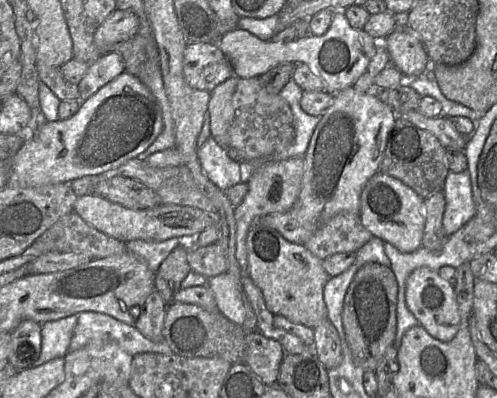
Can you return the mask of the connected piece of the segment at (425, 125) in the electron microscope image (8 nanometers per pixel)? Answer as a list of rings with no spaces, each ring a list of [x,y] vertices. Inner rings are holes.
[[[410,110],[398,116],[403,116],[417,127],[432,133],[445,150],[464,152],[468,139],[454,128],[447,117],[426,117],[417,110]]]

